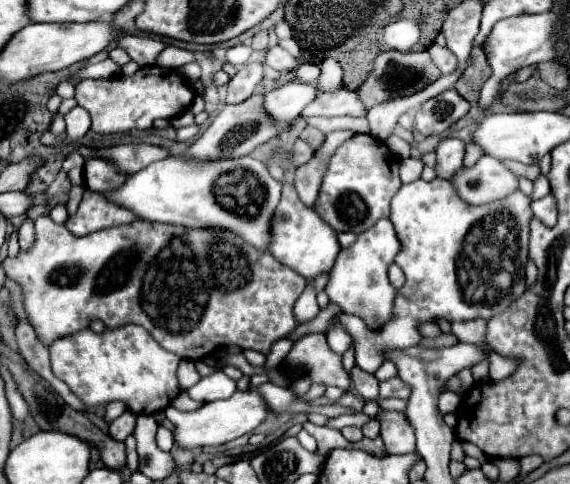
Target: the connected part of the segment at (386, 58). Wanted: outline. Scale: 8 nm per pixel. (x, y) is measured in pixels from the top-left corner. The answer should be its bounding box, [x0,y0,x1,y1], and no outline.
[357,51,441,109]

